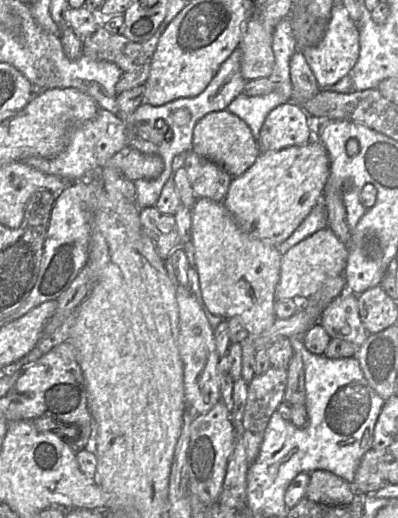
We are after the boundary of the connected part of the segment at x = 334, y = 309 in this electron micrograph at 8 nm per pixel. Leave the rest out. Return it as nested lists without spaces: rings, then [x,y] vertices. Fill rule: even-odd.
[[[350,291],[343,292],[323,311],[319,324],[331,338],[340,338],[359,348],[368,336],[358,310],[358,296]]]

